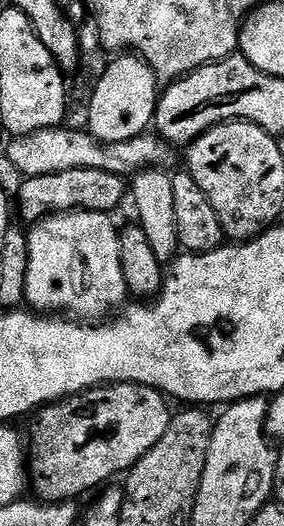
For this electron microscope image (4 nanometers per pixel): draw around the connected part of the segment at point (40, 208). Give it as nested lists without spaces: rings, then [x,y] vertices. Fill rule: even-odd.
[[[77,169],[76,171],[60,171],[56,175],[36,175],[35,177],[25,178],[21,182],[23,185],[16,193],[16,213],[29,223],[43,221],[56,213],[77,213],[78,211],[92,211],[93,213],[113,214],[114,209],[122,205],[122,200],[128,197],[127,178],[120,175],[112,175],[108,171],[96,171],[95,169]]]

